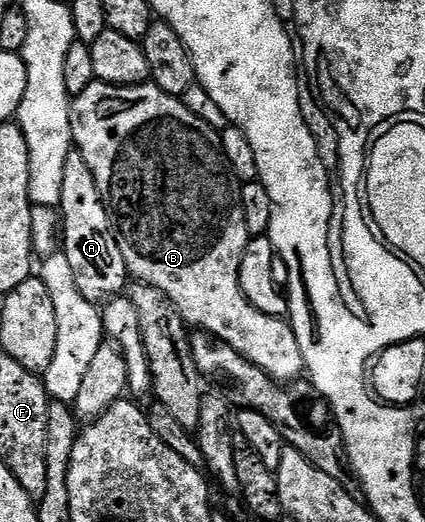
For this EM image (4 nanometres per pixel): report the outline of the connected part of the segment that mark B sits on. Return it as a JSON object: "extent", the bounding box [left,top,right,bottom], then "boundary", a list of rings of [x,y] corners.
{"extent":[72,79,306,383],"boundary":[[[96,79],[84,92],[73,98],[72,117],[74,120],[74,143],[77,152],[81,153],[88,163],[99,189],[102,190],[109,208],[112,210],[117,232],[120,234],[121,240],[125,242],[122,246],[122,253],[126,257],[126,268],[129,276],[135,282],[151,285],[160,291],[164,291],[164,295],[168,295],[168,299],[182,313],[187,326],[203,333],[216,335],[224,343],[228,343],[228,347],[240,351],[240,355],[244,355],[244,359],[256,363],[256,367],[260,367],[275,381],[289,383],[299,380],[303,376],[306,363],[300,349],[299,334],[296,332],[295,326],[293,329],[288,323],[289,320],[264,315],[264,311],[252,307],[252,303],[246,297],[246,290],[242,287],[242,267],[246,259],[246,250],[249,249],[252,238],[246,222],[246,212],[242,206],[242,191],[239,182],[236,180],[230,163],[226,160],[226,153],[222,149],[221,132],[208,123],[204,123],[204,119],[192,115],[192,111],[188,111],[185,100],[168,95],[160,86],[153,83],[110,85],[106,81]]]}

